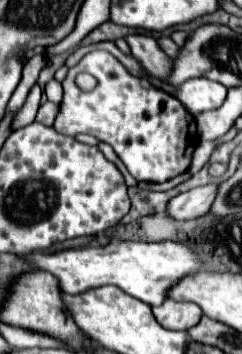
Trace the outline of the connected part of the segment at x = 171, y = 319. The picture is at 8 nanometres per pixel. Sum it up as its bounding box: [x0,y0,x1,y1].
[152,298,202,330]

